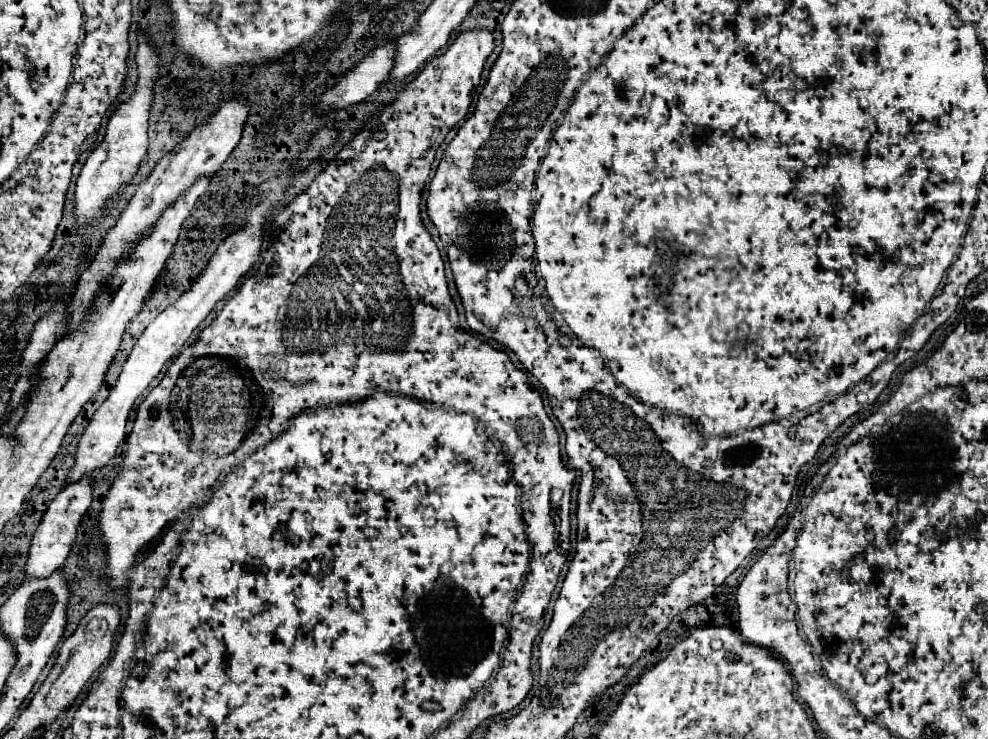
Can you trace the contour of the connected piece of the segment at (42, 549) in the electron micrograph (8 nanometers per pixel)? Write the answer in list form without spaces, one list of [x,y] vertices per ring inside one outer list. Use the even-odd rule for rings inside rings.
[[[81,480],[73,486],[67,486],[65,490],[59,492],[59,496],[49,504],[49,508],[43,514],[43,520],[39,522],[33,538],[31,538],[31,546],[29,546],[29,554],[27,554],[27,564],[25,564],[25,574],[27,578],[49,578],[57,568],[63,566],[71,544],[77,536],[77,528],[81,518],[85,516],[93,496],[93,482],[91,480]]]

